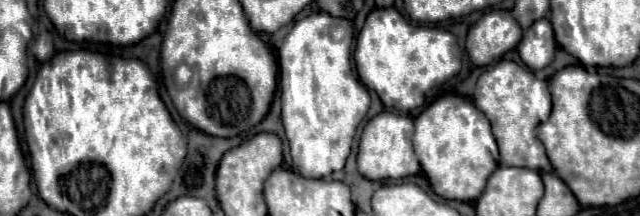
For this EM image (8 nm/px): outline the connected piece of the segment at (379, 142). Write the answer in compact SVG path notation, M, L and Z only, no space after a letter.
M382 111L376 117L372 117L362 131L362 139L360 139L360 147L358 147L360 175L370 181L402 179L402 177L416 175L420 171L420 163L412 151L412 133L414 133L414 123L406 115Z

